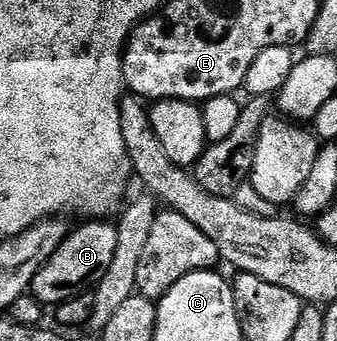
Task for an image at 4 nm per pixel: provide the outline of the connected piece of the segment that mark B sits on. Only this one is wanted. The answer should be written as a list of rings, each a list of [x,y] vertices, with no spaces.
[[[84,221],[80,228],[69,230],[58,245],[54,257],[42,265],[34,277],[30,293],[41,305],[65,303],[79,295],[89,294],[106,277],[118,249],[118,229],[112,221]]]

